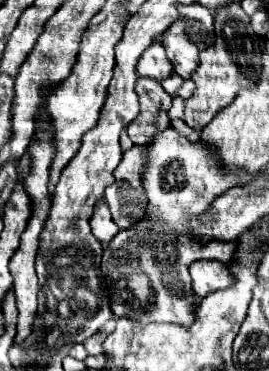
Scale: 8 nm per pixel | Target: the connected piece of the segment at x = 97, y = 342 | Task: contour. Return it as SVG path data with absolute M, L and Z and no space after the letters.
M95 333L93 337L89 337L89 339L85 339L85 349L87 349L87 353L89 355L97 355L97 353L103 353L103 337L101 337L101 333Z

